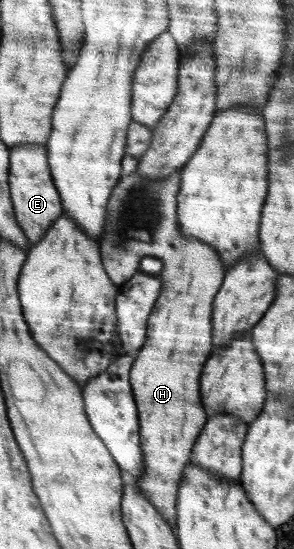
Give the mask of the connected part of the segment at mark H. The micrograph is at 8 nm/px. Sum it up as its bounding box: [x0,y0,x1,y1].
[99,172,225,527]

